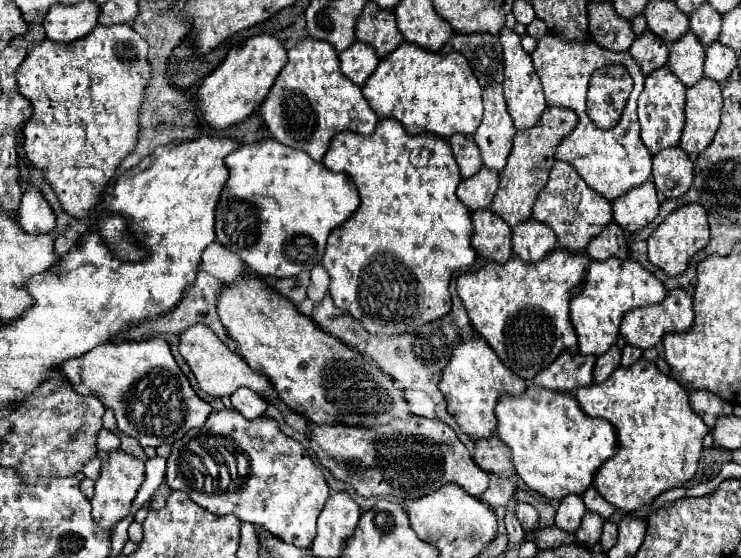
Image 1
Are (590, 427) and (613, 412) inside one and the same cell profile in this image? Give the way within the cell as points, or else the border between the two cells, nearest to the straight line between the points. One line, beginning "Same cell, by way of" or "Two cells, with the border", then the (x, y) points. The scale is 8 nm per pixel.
Two cells, with the border (575, 396), (584, 414), (592, 418), (608, 420), (617, 430), (617, 441), (619, 441), (617, 454), (608, 458), (600, 466), (593, 482)

